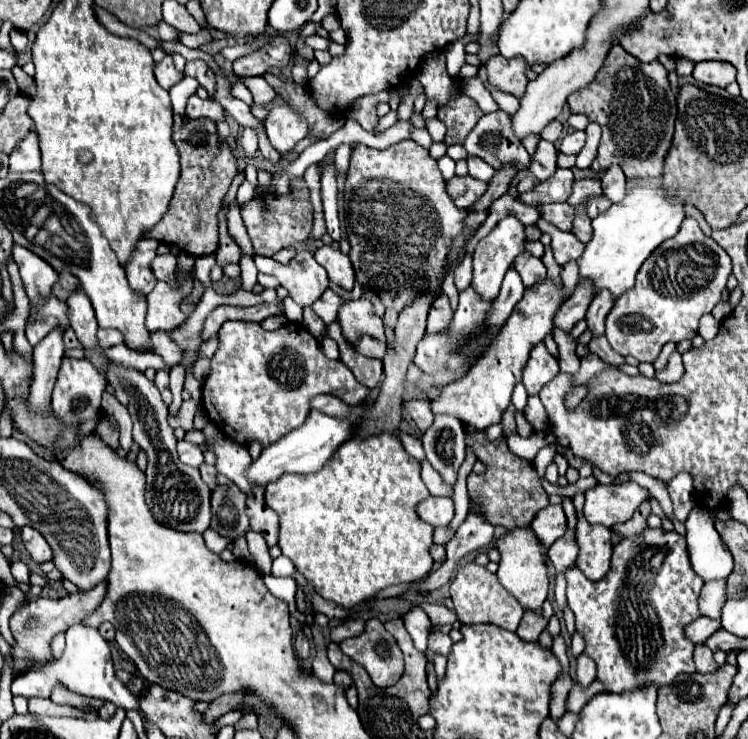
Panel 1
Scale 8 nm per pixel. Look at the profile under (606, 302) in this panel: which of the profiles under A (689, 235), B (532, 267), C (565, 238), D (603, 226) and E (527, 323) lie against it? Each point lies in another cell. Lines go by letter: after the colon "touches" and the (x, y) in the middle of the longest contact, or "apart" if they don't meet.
A: touches (606, 316)
B: apart
C: apart
D: touches (606, 290)
E: apart

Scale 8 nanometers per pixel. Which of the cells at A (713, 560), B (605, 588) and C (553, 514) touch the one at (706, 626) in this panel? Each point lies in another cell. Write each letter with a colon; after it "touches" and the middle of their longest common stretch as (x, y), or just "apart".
A: apart
B: touches (685, 631)
C: apart

